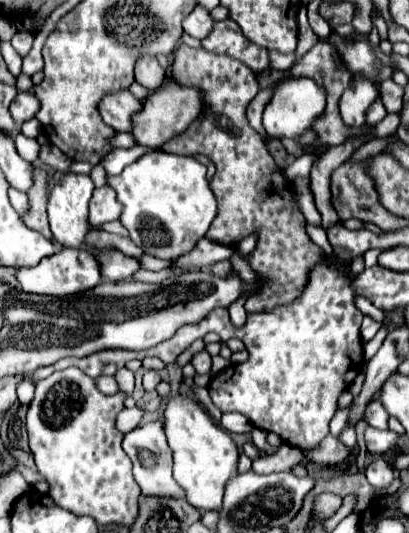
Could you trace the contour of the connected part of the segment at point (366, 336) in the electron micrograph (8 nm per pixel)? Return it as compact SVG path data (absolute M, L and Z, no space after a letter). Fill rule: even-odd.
M364 316L364 322L362 322L362 342L368 342L380 328L382 328L382 322L376 322L374 318Z

